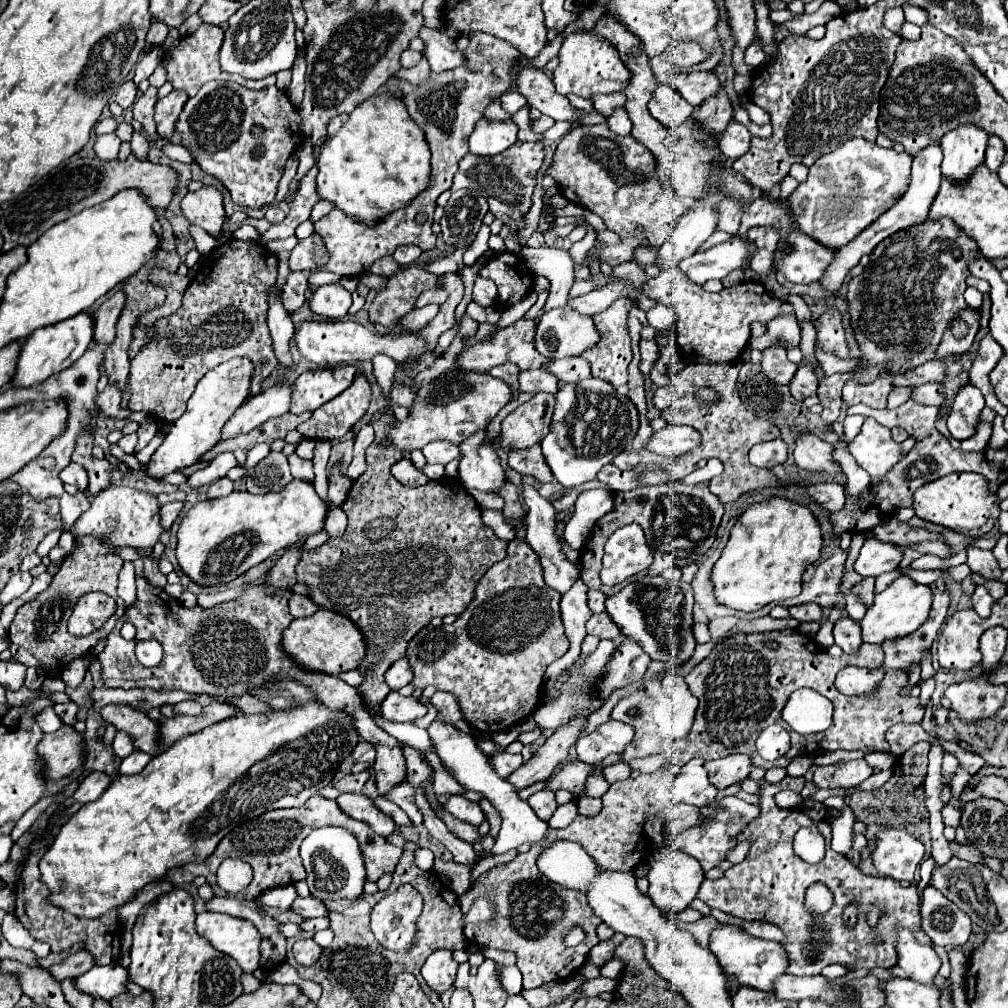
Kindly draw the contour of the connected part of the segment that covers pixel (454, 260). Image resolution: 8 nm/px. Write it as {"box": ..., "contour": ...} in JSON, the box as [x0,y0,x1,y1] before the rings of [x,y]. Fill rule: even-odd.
{"box":[426,248,466,275],"contour":[[[466,248],[457,249],[453,254],[443,258],[442,260],[430,263],[426,266],[426,270],[436,275],[448,272],[460,274],[465,266],[463,262],[463,254],[466,250]]]}

